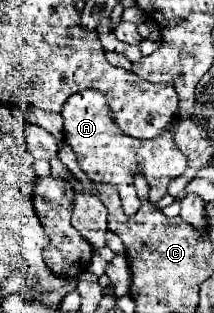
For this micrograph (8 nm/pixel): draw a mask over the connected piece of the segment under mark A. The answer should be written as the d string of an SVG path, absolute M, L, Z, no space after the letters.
M83 90L69 96L61 110L61 116L65 120L65 142L73 148L81 170L93 182L113 184L119 190L119 196L123 200L123 212L127 216L133 216L141 206L141 198L137 196L133 186L135 174L145 176L149 184L149 202L157 204L165 196L167 184L185 172L185 156L173 146L171 134L159 134L153 140L137 140L121 134L113 118L109 118L109 106L105 106L105 98L101 98L97 90Z

